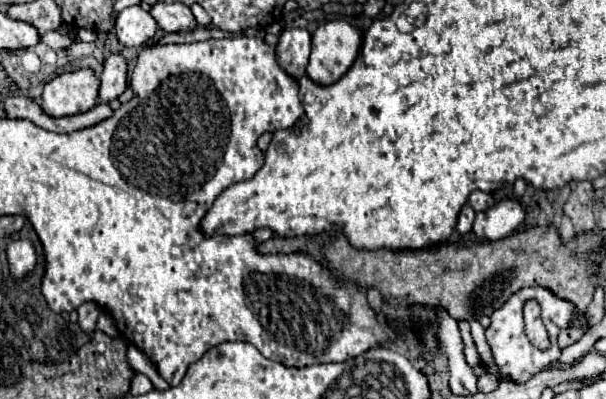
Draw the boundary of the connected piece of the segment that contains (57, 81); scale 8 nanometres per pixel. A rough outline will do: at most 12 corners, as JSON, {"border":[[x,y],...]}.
{"border":[[89,69],[65,73],[43,89],[49,117],[97,105],[99,81]]}

